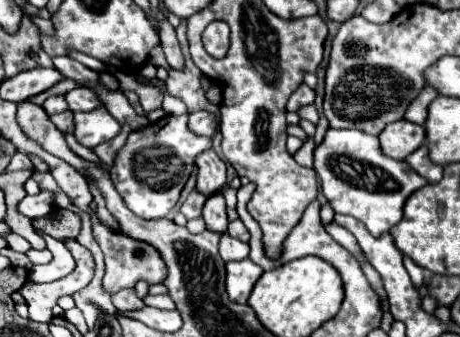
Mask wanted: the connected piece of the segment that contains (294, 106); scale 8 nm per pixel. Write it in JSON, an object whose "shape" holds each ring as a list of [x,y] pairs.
{"shape":[[[301,83],[301,87],[297,87],[297,91],[293,91],[293,95],[289,97],[287,109],[289,109],[289,111],[297,111],[299,107],[313,103],[313,99],[315,99],[315,91],[313,91],[309,85]]]}

